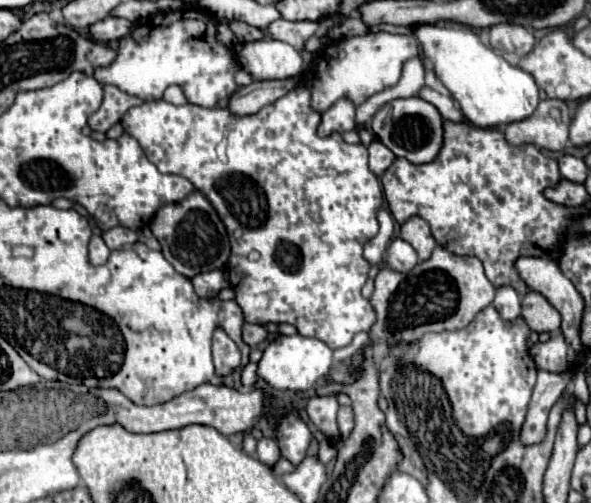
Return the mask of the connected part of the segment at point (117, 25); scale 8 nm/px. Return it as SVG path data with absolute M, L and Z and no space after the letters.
M106 17L106 19L90 25L90 35L94 41L108 43L108 41L118 41L118 39L126 37L130 33L130 27L132 27L132 23L126 19Z

